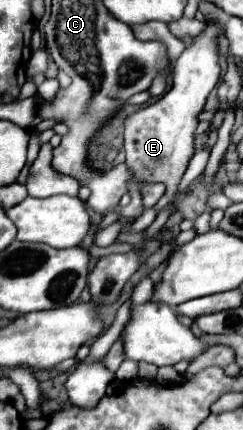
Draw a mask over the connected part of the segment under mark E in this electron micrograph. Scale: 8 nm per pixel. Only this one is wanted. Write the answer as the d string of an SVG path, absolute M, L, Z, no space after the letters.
M208 26L196 42L182 52L174 66L174 84L162 100L130 114L126 118L124 148L126 164L134 170L136 182L162 182L166 186L164 196L154 206L156 210L166 208L178 192L180 180L194 156L194 132L198 128L198 114L204 110L206 98L220 80L220 56L216 50L216 36L220 30Z

